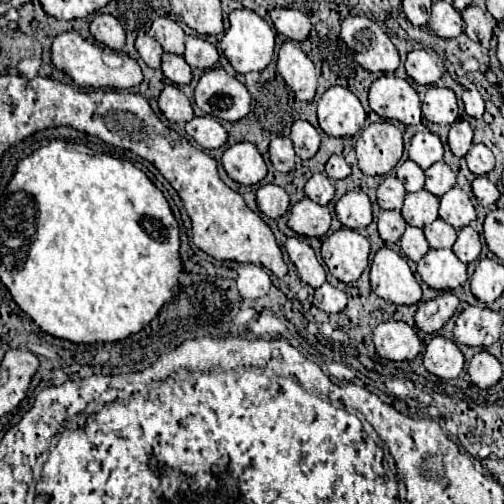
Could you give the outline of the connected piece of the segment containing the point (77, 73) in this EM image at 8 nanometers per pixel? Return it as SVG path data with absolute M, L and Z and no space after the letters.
M63 32L55 38L51 48L53 64L69 74L77 86L91 86L91 88L113 88L113 90L129 90L143 82L141 66L135 58L115 52L107 46L91 44L89 40L81 38L77 32Z

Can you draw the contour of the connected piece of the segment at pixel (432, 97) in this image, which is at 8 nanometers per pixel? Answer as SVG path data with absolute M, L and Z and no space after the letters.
M431 86L423 96L423 116L433 124L453 124L457 120L457 98L449 88Z

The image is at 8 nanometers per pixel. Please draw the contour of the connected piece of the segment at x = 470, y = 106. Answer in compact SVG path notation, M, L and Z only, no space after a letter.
M473 86L467 88L467 90L463 92L461 100L463 100L465 112L467 112L469 116L473 116L473 118L481 118L481 116L483 116L483 112L485 112L485 100L483 100L483 96L479 94L477 88L473 88Z

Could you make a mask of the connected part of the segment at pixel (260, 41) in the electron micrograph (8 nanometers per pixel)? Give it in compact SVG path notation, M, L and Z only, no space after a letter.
M243 8L229 14L229 30L221 48L237 72L257 72L273 58L273 38L275 32L269 24L257 12Z

